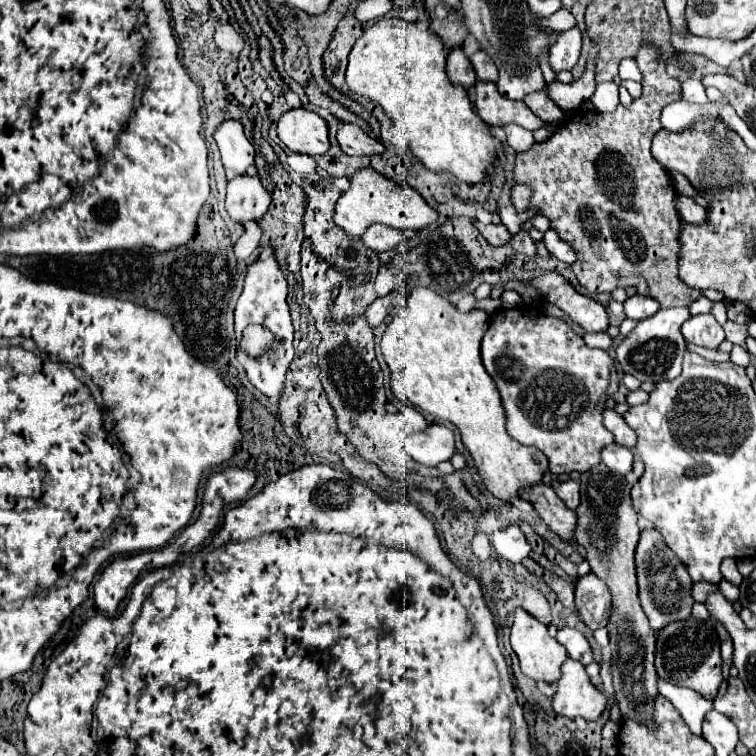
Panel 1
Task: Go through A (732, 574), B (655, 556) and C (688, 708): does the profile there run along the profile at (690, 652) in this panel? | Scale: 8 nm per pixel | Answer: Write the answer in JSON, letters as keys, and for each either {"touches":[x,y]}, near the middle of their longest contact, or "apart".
{"A":"apart","B":{"touches":[673,621]},"C":{"touches":[685,687]}}

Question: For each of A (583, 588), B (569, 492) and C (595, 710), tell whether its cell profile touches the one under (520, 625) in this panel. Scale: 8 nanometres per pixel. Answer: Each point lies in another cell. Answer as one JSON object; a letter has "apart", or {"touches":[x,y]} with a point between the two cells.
{"A":"apart","B":"apart","C":{"touches":[559,670]}}

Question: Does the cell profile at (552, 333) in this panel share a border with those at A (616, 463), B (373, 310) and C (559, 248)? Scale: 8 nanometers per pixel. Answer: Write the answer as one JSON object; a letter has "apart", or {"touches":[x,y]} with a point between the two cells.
{"A":{"touches":[602,449]},"B":"apart","C":"apart"}

